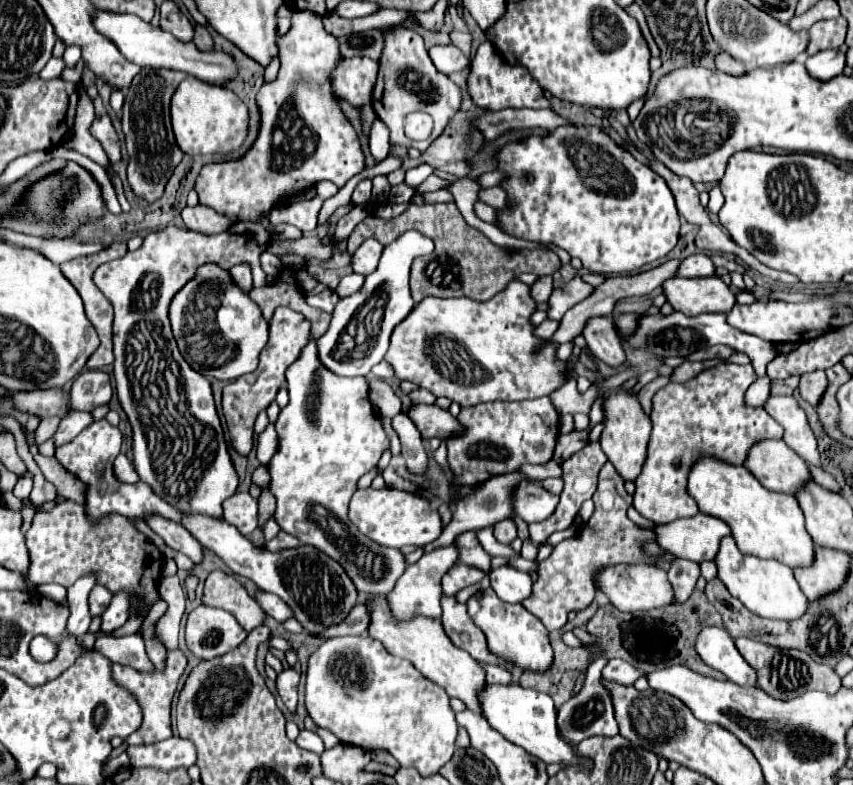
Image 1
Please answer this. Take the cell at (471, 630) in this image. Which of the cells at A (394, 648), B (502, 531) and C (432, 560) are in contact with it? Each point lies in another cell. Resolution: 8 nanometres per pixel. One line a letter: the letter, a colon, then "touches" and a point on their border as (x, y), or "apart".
A: touches (456, 645)
B: apart
C: touches (440, 607)

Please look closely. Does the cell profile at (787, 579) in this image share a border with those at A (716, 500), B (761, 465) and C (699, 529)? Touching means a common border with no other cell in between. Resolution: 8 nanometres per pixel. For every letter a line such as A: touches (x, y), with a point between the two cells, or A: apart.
A: touches (757, 556)
B: apart
C: touches (719, 546)

